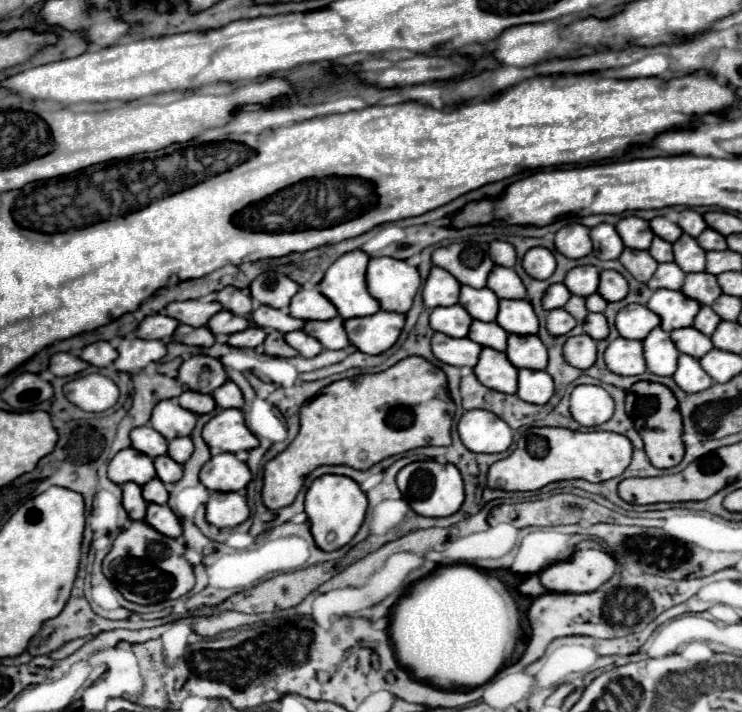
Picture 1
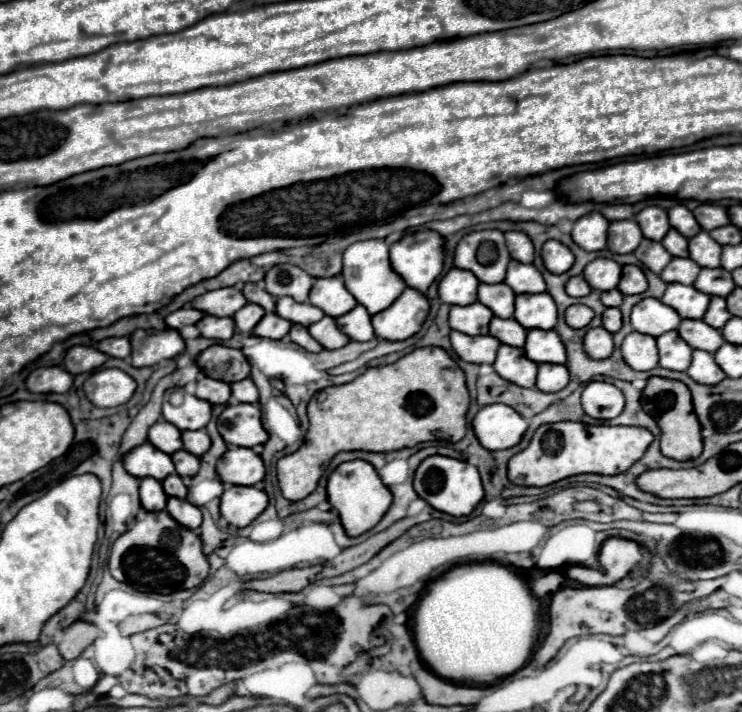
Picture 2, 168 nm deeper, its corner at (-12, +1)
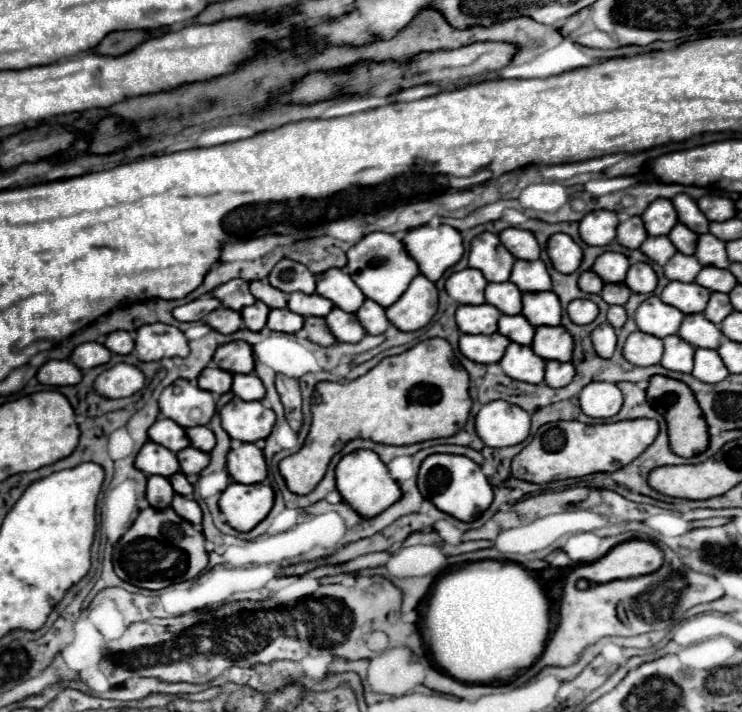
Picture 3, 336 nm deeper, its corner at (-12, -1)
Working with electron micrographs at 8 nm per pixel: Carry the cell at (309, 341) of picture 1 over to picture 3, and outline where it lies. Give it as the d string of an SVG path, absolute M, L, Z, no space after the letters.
M334 307L332 313L328 313L326 321L328 321L328 327L334 333L336 341L340 341L340 343L358 343L366 335L358 317L354 313L342 311L340 307Z

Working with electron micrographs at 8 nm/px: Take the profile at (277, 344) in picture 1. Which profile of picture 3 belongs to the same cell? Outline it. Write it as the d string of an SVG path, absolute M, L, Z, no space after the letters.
M308 317L304 321L302 335L306 335L310 341L314 341L314 343L318 343L322 347L328 347L328 345L336 343L334 335L330 333L330 329L326 325L326 317Z

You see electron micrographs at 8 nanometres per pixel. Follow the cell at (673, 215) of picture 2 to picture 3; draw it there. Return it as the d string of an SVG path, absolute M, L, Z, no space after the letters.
M680 193L672 199L672 203L676 205L676 211L678 211L678 219L680 223L684 223L686 227L690 227L694 233L702 235L702 233L708 233L708 225L710 221L704 217L704 213L700 213L696 201L686 195L686 193Z

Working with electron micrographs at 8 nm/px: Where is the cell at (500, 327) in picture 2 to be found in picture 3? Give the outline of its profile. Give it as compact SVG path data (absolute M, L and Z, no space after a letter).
M502 315L498 321L498 331L514 343L530 345L536 329L528 325L528 319L524 315Z

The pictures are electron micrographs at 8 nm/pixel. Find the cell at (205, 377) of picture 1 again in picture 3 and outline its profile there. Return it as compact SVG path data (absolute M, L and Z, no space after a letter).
M230 341L216 349L214 361L220 369L236 373L252 373L254 371L254 355L252 347L246 341Z

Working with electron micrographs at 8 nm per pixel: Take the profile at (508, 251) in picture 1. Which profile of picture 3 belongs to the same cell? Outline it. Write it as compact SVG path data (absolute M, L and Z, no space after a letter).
M512 227L512 229L506 229L500 233L500 241L516 259L534 261L540 257L540 245L538 245L534 233L530 233L530 231Z

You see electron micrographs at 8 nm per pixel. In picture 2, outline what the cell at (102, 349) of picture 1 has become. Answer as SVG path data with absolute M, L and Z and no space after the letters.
M112 337L112 339L104 339L98 343L98 349L110 357L116 359L126 359L130 355L130 347L128 347L128 337Z

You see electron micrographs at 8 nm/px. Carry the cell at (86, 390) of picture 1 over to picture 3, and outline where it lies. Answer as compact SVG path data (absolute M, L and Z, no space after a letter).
M118 363L106 369L104 373L100 373L94 387L100 395L110 399L130 397L144 387L144 373L134 365Z

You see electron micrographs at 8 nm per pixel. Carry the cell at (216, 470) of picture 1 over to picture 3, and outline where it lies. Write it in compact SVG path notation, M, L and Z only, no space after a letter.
M242 443L228 453L228 471L236 483L260 483L266 479L266 461L254 443Z

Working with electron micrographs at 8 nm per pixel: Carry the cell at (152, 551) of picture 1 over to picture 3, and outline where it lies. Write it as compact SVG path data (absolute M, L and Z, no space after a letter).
M172 507L140 511L132 527L120 537L114 547L114 571L120 579L144 587L144 589L164 589L172 583L194 579L208 565L208 553L204 549L202 531L190 521L182 519Z

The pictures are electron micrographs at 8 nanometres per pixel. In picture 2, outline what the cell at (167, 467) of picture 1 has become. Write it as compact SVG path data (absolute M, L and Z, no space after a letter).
M184 449L172 453L172 461L176 465L176 473L180 477L194 477L198 473L198 465L200 465L200 459Z

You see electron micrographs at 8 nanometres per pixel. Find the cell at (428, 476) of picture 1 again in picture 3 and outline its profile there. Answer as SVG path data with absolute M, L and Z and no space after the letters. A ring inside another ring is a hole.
M436 453L422 461L420 473L418 473L418 489L422 495L428 495L440 511L460 519L460 521L472 521L478 513L486 511L494 499L494 491L482 473L480 465L464 455L446 455ZM434 495L434 497L430 497Z

